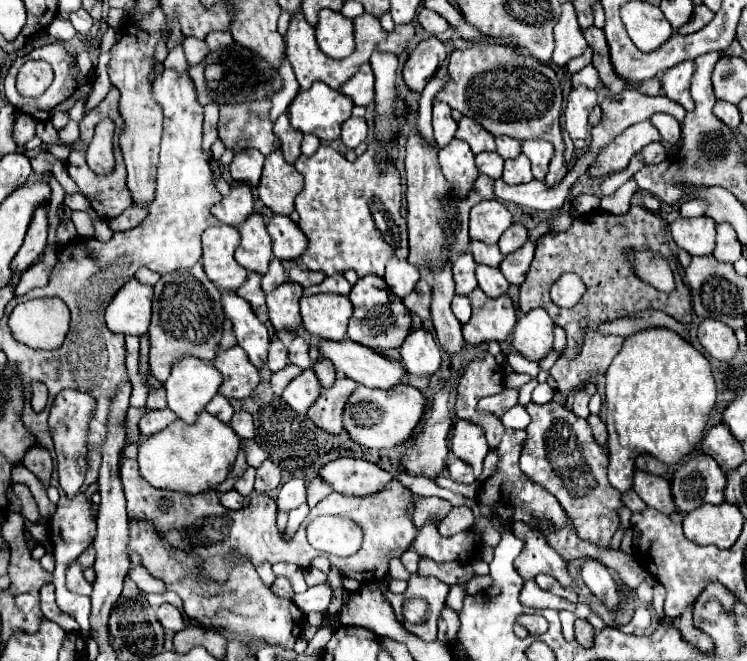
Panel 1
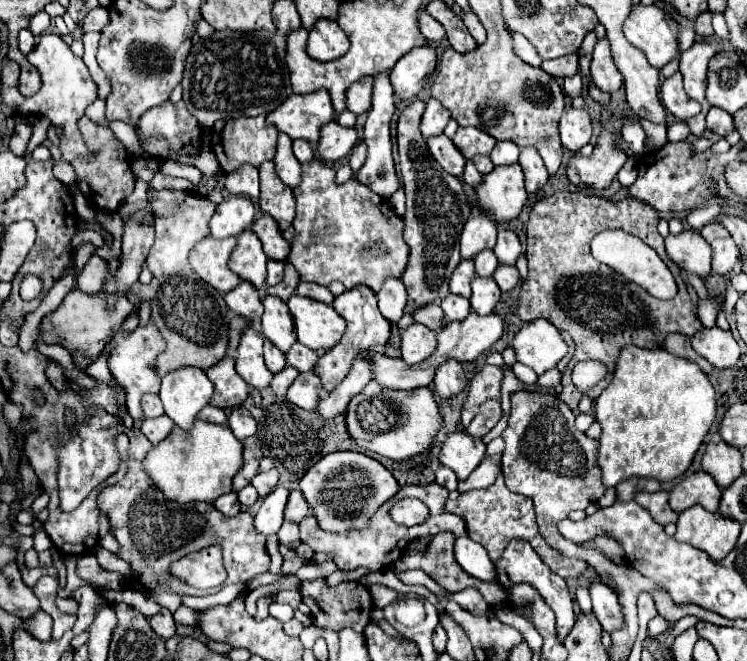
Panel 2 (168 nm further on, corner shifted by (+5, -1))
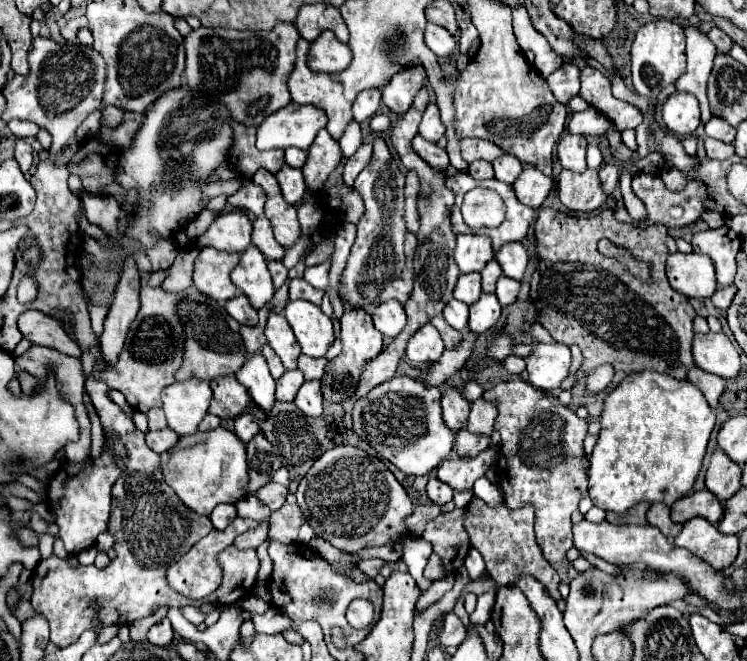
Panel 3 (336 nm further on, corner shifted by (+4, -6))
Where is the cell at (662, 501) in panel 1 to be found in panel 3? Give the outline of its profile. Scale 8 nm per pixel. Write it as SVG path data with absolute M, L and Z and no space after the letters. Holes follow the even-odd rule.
M660 502L650 506L646 520L648 520L648 524L660 528L666 536L676 536L682 530L682 524L676 524L670 520L670 508L666 504L660 504Z

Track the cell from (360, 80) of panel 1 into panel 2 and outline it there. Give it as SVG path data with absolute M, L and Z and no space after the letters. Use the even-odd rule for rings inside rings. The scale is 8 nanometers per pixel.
M361 77L347 91L347 109L355 115L365 113L371 107L371 89L373 77Z

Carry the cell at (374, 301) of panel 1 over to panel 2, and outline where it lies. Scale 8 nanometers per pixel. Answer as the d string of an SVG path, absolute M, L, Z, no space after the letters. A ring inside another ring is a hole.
M359 285L357 289L345 291L339 297L335 297L333 309L339 315L343 315L343 319L347 323L347 331L345 331L343 339L335 347L331 347L329 353L325 353L323 357L319 357L319 361L317 361L315 369L313 369L319 375L319 379L323 381L323 389L325 391L333 391L345 379L345 373L349 373L351 363L355 361L355 357L359 353L371 351L371 349L383 349L385 343L391 337L391 323L379 313L379 309L377 309L377 297L365 285Z

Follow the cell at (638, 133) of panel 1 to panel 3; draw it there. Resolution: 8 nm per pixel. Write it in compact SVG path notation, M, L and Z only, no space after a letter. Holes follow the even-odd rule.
M600 164L600 168L586 168L584 172L572 172L572 170L562 170L560 178L558 178L558 196L562 200L562 204L568 208L568 210L580 210L580 212L592 212L596 208L600 208L604 202L606 202L606 192L602 190L602 182L600 182L600 176L598 172L602 170L604 164Z

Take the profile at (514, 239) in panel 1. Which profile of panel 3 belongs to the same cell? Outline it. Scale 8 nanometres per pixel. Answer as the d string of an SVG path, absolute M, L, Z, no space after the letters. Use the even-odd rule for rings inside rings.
M506 242L498 250L496 260L498 260L498 264L502 266L502 272L508 278L520 280L524 276L526 264L528 264L528 254L526 254L526 250L524 250L524 246L520 242Z

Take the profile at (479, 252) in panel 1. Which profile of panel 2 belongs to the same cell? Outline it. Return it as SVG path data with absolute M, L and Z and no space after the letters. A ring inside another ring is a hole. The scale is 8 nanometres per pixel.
M483 251L473 261L475 261L475 269L477 269L479 277L491 277L493 271L497 269L497 265L499 265L499 261L497 261L493 251Z

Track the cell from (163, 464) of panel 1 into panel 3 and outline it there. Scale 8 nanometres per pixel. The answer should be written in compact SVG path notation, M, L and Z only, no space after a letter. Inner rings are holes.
M214 428L210 432L196 432L188 438L180 438L174 448L160 454L162 474L166 484L176 492L176 496L194 512L210 516L214 506L220 502L236 504L244 494L248 494L248 466L246 466L246 446L236 438L234 432L226 428Z

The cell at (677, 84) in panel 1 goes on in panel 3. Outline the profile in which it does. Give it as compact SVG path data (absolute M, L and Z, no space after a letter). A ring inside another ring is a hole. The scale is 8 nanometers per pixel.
M674 92L662 104L662 120L670 132L688 136L700 124L700 104L688 92Z

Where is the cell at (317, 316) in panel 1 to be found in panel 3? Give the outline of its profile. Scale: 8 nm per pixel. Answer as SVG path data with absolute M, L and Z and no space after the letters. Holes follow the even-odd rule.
M308 300L288 302L284 316L290 322L298 344L306 356L322 358L336 340L332 320L320 310L320 306Z

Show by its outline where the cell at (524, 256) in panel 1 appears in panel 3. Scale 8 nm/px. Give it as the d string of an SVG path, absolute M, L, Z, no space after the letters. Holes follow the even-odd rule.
M500 276L498 284L496 284L496 296L498 296L502 306L512 304L516 300L516 296L518 296L518 290L520 290L520 282L518 280L508 278L508 276Z

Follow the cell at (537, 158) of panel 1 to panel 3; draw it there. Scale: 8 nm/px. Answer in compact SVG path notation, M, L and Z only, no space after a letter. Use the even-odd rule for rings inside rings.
M524 164L522 174L514 182L514 192L522 204L526 204L530 208L540 208L552 188L552 184L554 184L552 178L542 174L542 170L538 170L536 166Z

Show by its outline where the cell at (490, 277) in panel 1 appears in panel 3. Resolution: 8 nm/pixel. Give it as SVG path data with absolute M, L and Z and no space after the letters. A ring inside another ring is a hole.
M482 294L478 302L474 302L470 306L470 320L468 320L468 328L476 334L486 332L488 328L492 328L498 318L500 318L500 302L496 298L496 294Z

